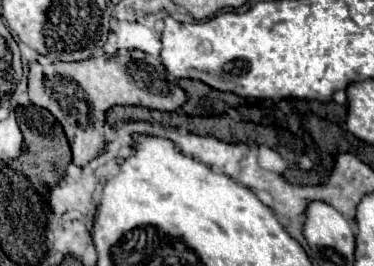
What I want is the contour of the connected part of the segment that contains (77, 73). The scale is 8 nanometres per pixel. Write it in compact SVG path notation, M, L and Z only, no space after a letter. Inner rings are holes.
M140 50L118 52L116 56L96 56L82 62L56 62L44 68L38 62L28 64L28 96L36 106L50 110L62 124L70 142L74 164L84 166L102 150L106 138L102 132L104 114L114 104L136 104L172 112L186 102L184 90L168 84L158 68L148 62Z

